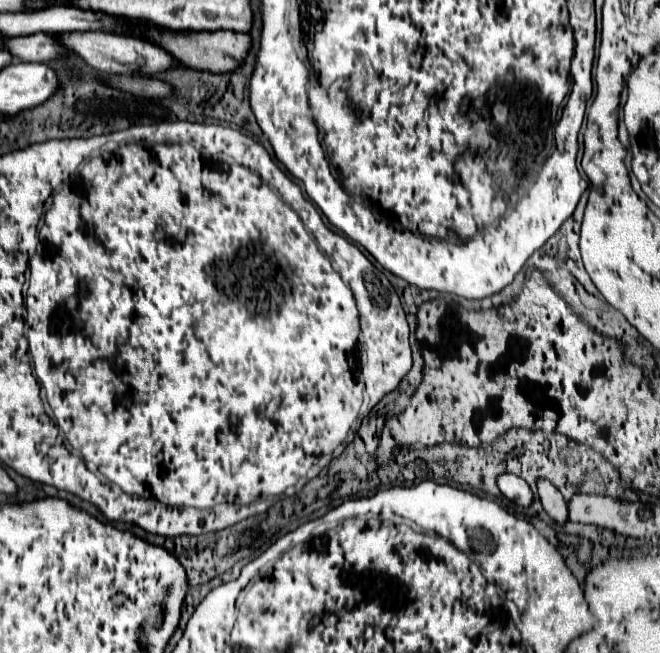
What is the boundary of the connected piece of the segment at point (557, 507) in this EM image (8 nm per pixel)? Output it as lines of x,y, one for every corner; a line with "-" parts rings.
537,480
539,486
539,498
541,504
545,508
545,512
549,514
549,518
553,518
557,524
565,524
567,518
567,502
563,502
561,492
549,482
549,480

